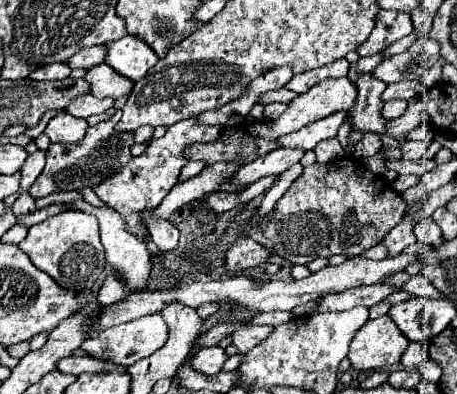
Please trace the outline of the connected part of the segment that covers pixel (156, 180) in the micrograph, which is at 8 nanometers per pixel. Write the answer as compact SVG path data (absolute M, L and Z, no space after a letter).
M196 118L190 120L182 120L172 124L166 134L158 140L152 140L148 150L142 156L134 156L124 168L120 168L120 172L116 176L112 176L110 180L106 180L104 184L96 186L94 192L98 194L100 200L104 200L110 208L118 210L126 220L128 220L128 228L132 228L132 232L136 232L140 236L140 228L136 224L136 212L146 210L146 208L154 208L162 202L162 198L166 196L166 192L178 182L180 170L184 168L184 164L188 164L190 160L184 156L184 150L192 144L208 144L214 142L222 132L222 126L206 126L206 124L198 124Z

